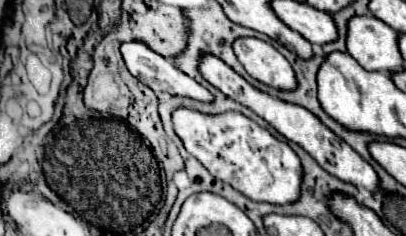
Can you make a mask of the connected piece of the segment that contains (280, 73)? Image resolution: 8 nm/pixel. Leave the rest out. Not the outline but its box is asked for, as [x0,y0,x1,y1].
[234,38,296,90]

